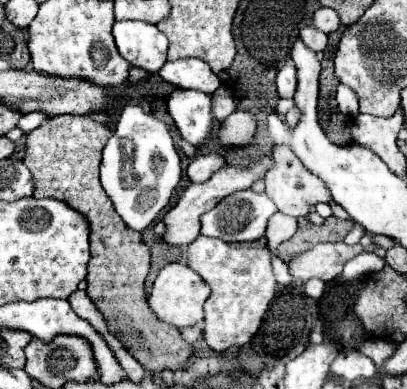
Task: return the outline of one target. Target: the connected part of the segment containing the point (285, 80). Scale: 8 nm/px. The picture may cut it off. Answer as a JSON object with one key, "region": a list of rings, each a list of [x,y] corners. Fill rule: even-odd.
{"region":[[[284,65],[278,71],[276,87],[278,87],[278,95],[282,99],[292,99],[294,97],[294,91],[296,91],[296,67],[294,65]]]}

